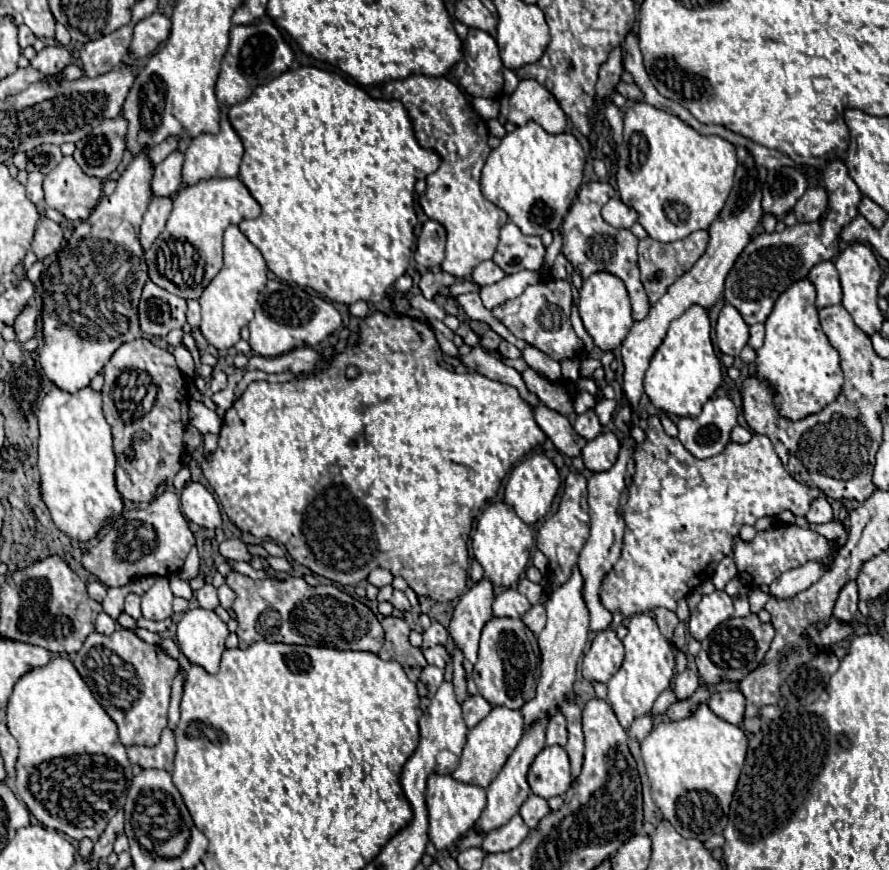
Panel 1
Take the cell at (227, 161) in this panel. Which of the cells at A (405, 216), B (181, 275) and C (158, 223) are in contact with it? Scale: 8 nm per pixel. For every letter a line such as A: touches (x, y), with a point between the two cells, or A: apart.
A: touches (240, 140)
B: touches (208, 179)
C: apart

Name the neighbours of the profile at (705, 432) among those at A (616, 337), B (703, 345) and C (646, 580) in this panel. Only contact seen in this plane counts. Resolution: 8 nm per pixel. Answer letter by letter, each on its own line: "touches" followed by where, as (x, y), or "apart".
A: apart
B: touches (700, 411)
C: touches (695, 456)

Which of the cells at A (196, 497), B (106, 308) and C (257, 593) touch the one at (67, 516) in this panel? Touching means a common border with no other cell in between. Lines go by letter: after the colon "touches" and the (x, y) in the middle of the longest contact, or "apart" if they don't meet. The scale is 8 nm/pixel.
A: apart
B: touches (69, 392)
C: apart

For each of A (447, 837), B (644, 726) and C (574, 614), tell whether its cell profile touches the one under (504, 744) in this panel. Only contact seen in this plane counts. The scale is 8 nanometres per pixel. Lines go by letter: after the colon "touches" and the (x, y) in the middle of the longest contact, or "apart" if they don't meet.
A: touches (467, 782)
B: apart
C: touches (523, 720)

